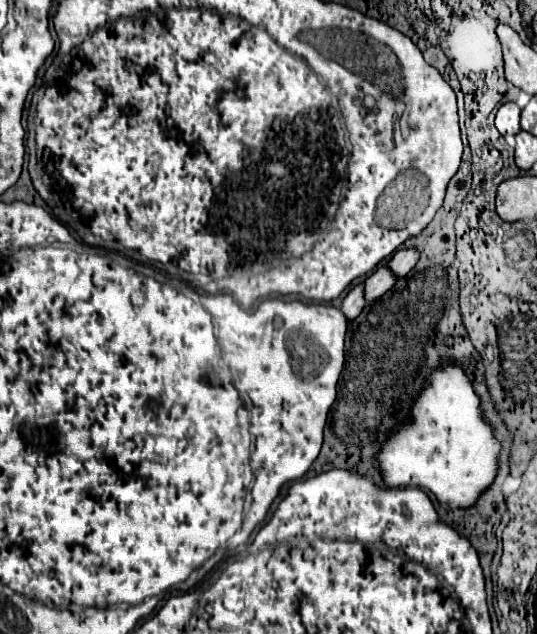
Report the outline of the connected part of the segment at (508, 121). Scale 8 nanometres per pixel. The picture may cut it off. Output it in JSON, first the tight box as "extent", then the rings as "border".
{"extent":[496,103,520,137],"border":[[[504,103],[496,113],[496,129],[502,137],[514,137],[520,131],[520,107],[516,103]]]}

